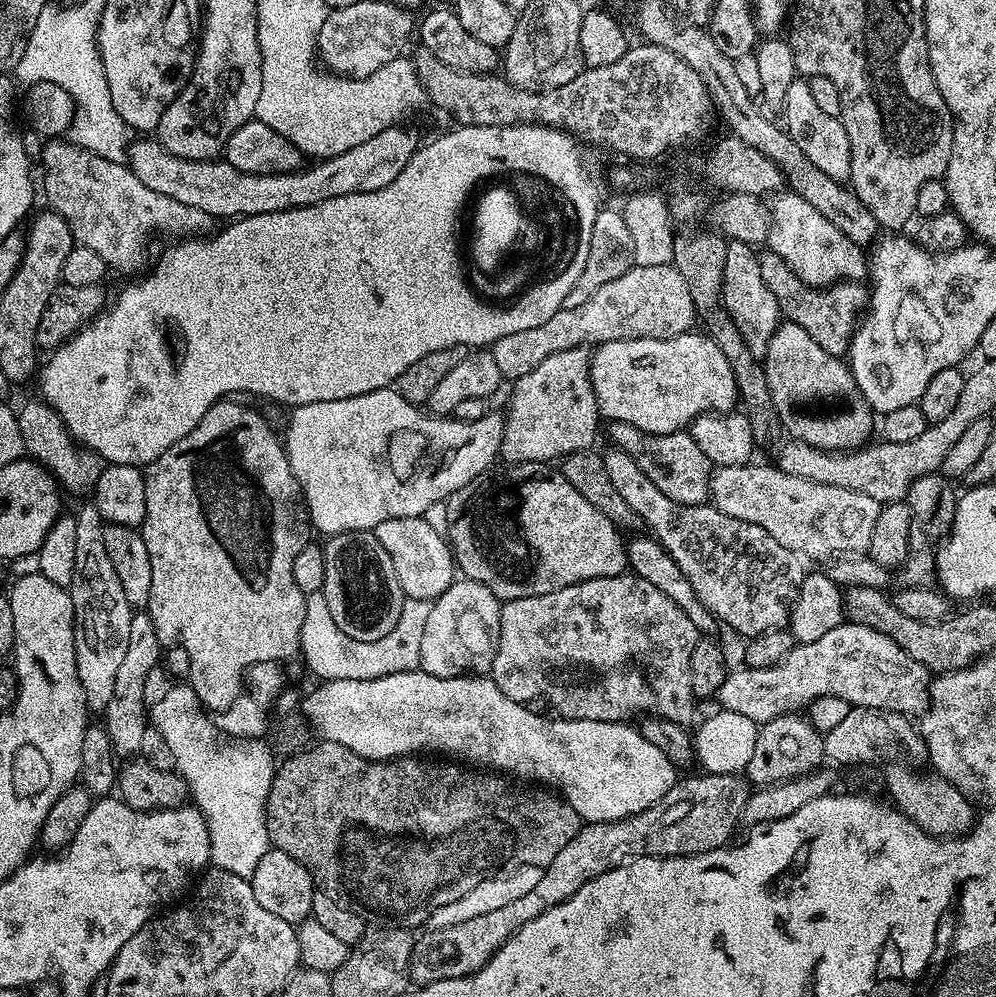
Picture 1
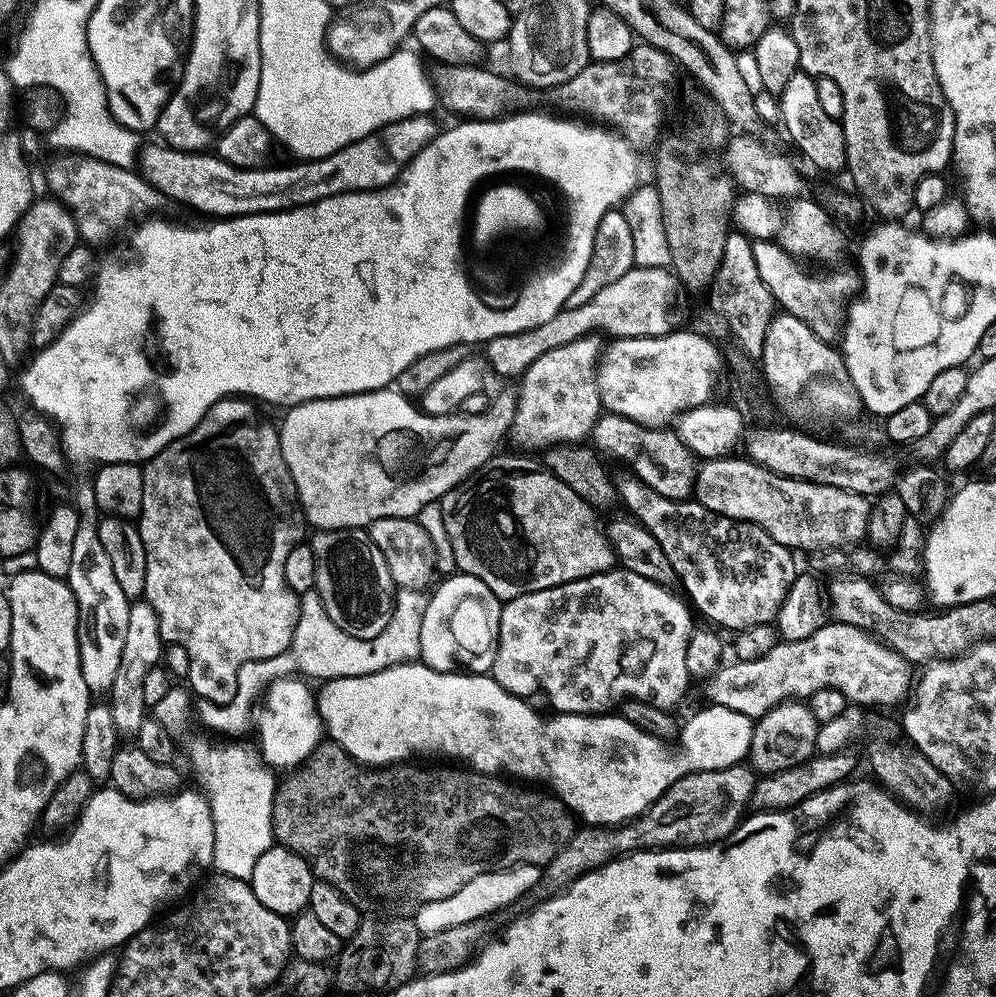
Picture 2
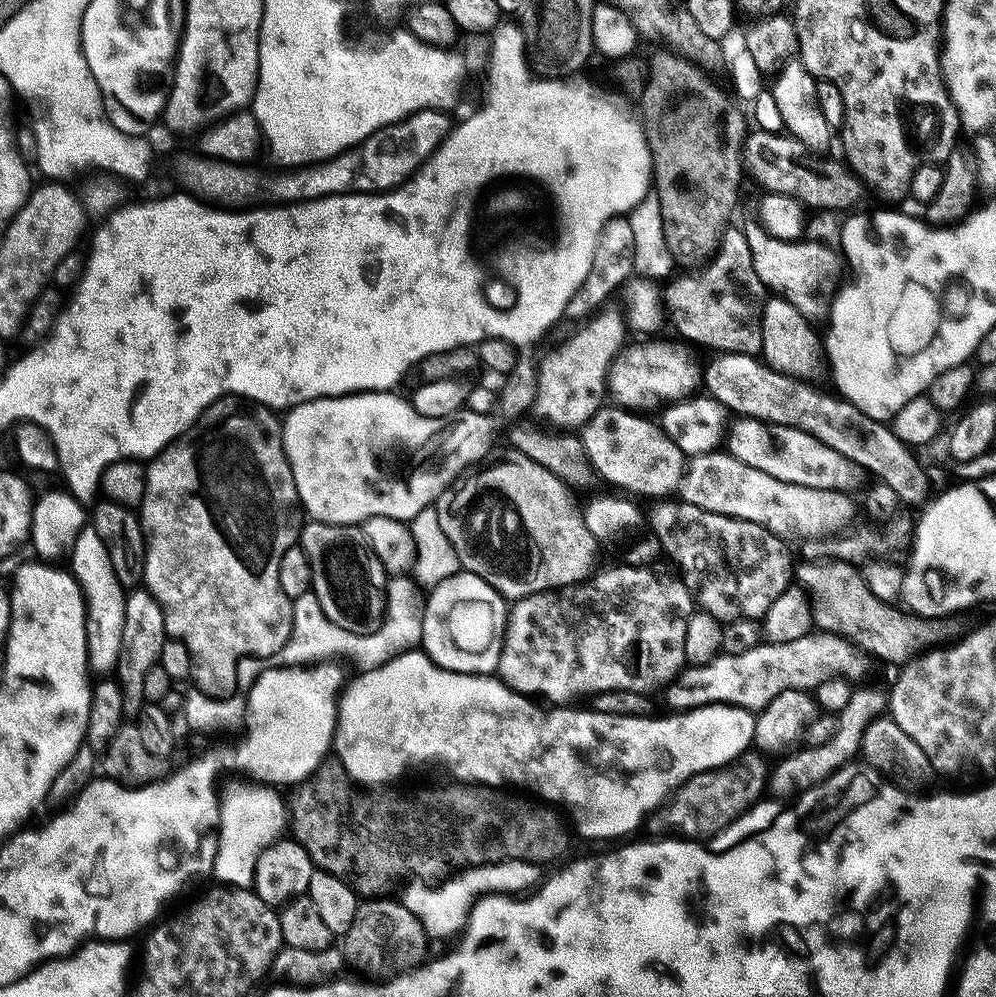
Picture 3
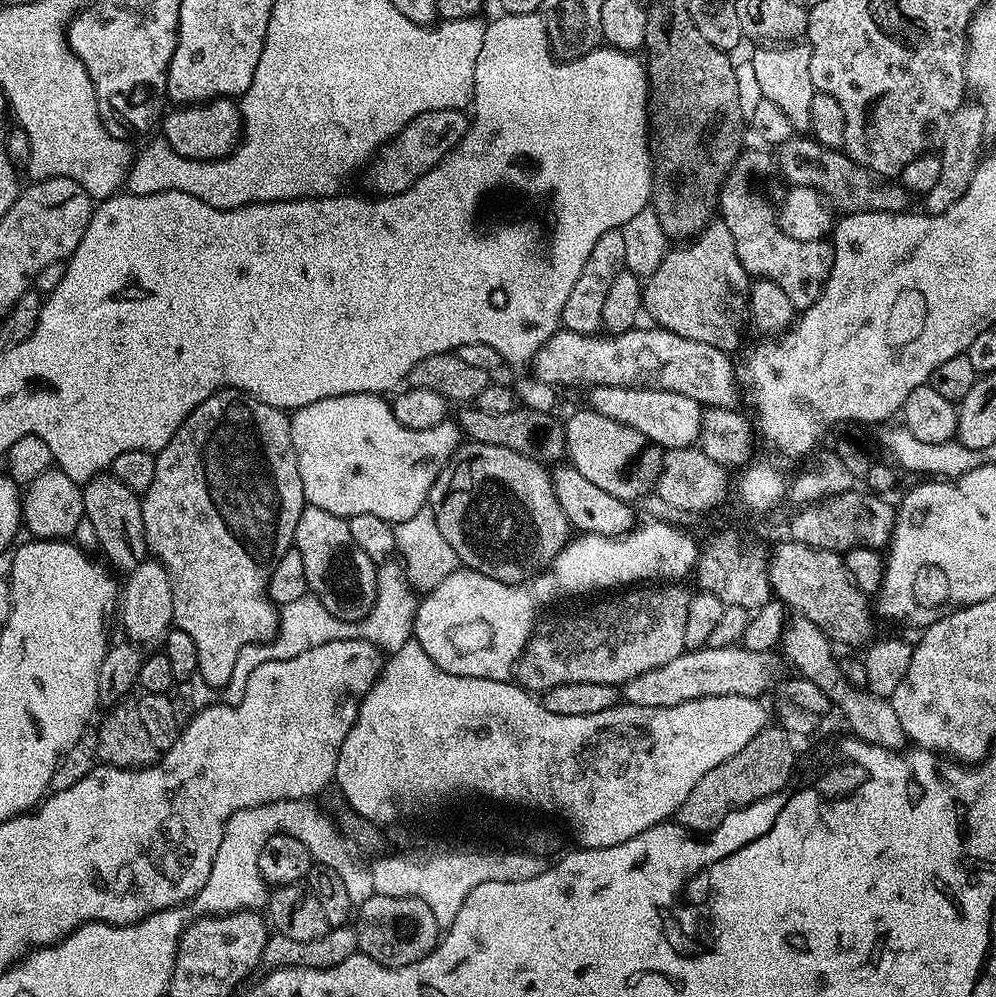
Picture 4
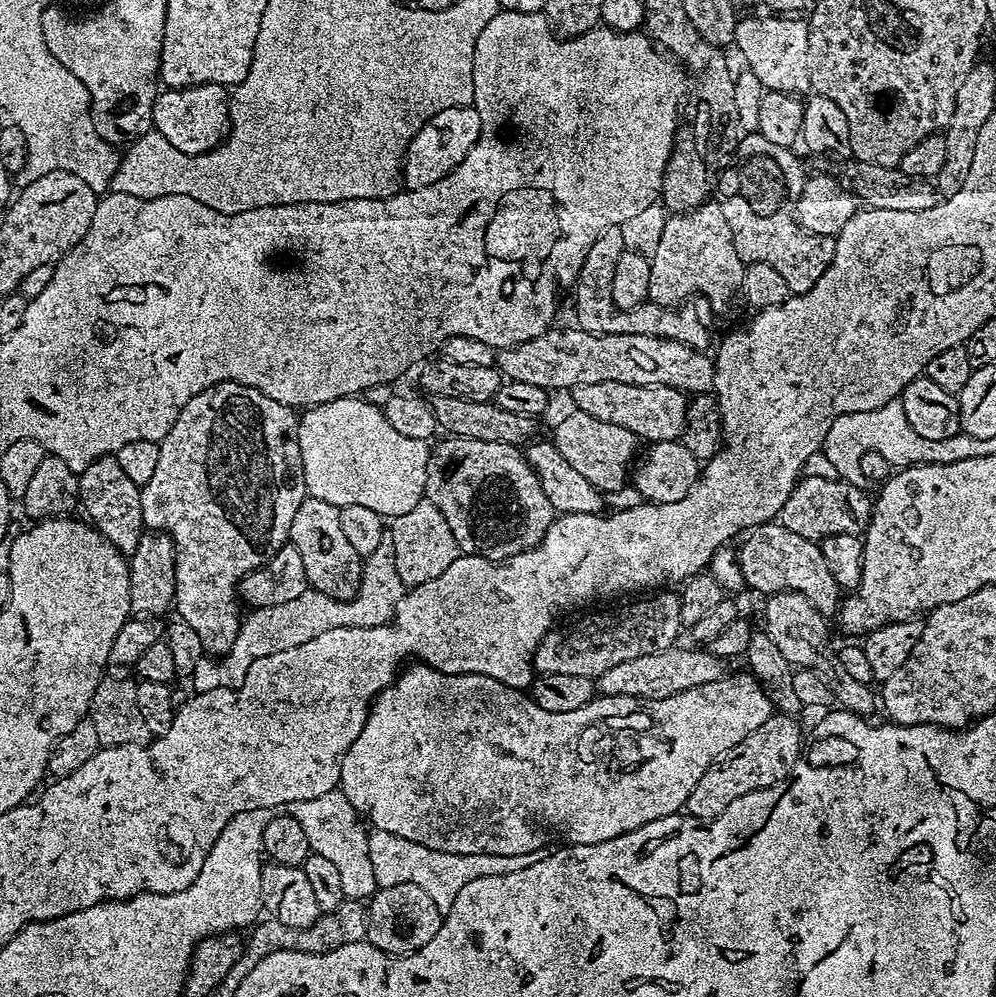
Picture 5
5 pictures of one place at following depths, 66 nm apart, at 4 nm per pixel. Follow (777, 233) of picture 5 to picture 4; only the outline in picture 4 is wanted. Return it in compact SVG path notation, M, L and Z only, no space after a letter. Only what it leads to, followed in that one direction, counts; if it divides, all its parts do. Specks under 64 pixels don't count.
M745 151L732 165L732 171L724 181L718 212L726 226L730 226L730 234L734 234L738 258L749 277L778 282L778 286L782 286L794 307L803 310L809 308L822 294L824 283L832 269L836 249L827 239L798 241L780 229L777 205L772 205L771 198L760 189L760 183L767 178L771 168L773 171L773 157L771 160L764 152Z

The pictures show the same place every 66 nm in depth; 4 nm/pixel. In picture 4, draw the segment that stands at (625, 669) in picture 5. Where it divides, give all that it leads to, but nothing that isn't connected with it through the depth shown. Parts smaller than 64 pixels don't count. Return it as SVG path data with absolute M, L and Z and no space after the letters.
M705 646L686 650L678 658L670 658L670 662L627 680L622 685L622 696L634 706L676 706L698 698L726 694L760 698L767 690L768 679L772 676L768 669L768 659L765 653L751 652L743 646Z

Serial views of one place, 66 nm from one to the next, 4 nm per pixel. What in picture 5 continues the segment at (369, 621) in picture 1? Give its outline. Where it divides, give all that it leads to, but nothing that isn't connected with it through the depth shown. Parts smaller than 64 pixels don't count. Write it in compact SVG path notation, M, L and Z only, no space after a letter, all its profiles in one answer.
M308 496L298 506L288 539L298 550L310 587L335 600L353 600L360 593L360 579L364 573L362 558L346 539L341 509L330 502Z

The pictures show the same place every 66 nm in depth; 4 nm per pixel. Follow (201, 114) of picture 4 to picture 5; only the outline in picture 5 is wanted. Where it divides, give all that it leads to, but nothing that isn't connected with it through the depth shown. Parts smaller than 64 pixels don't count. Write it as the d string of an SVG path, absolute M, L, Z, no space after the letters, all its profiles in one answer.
M192 84L189 88L161 91L152 107L152 126L174 150L197 156L214 150L228 136L228 101L230 92L223 84Z

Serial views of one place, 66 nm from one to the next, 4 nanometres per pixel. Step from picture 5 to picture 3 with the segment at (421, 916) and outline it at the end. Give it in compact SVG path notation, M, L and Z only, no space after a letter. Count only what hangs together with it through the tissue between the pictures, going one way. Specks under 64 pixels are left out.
M380 896L377 898L368 898L361 901L358 910L355 912L355 922L347 934L342 938L342 947L344 950L345 961L352 964L362 972L366 972L370 978L391 978L401 976L403 972L411 972L413 968L419 968L425 963L429 955L428 944L430 937L425 930L421 920L397 899Z

